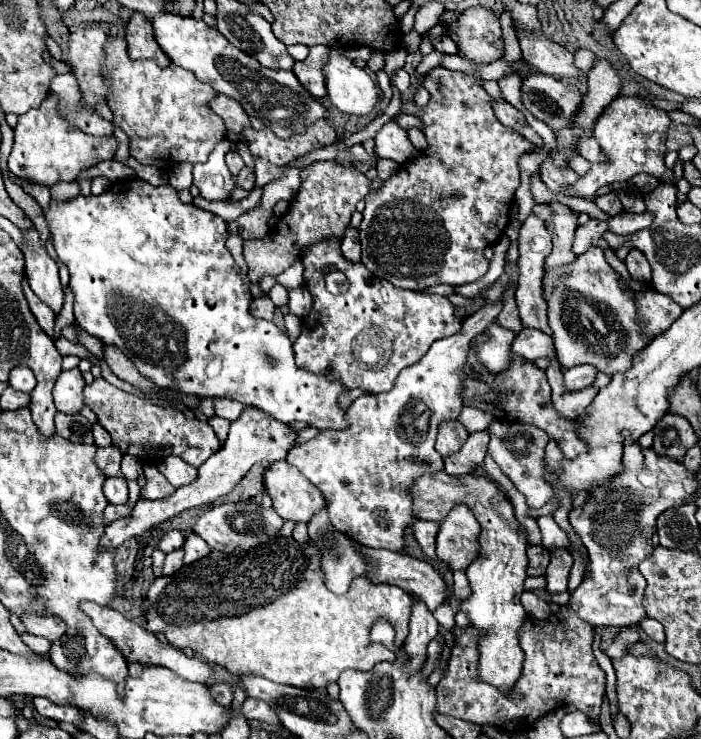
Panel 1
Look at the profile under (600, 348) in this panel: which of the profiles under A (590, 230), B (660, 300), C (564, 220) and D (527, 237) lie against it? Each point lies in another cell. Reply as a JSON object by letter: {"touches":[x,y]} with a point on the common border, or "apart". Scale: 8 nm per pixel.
{"A":{"touches":[583,252]},"B":{"touches":[638,319]},"C":{"touches":[561,265]},"D":{"touches":[544,299]}}

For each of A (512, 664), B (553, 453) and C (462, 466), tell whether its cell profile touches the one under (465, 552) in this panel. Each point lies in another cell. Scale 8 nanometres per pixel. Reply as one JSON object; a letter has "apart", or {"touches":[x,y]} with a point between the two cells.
{"A":{"touches":[479,525]},"B":"apart","C":"apart"}

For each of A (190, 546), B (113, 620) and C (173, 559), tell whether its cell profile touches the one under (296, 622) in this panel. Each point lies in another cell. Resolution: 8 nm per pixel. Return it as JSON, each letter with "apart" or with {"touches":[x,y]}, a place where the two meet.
{"A":{"touches":[198,559]},"B":{"touches":[205,661]},"C":{"touches":[175,572]}}

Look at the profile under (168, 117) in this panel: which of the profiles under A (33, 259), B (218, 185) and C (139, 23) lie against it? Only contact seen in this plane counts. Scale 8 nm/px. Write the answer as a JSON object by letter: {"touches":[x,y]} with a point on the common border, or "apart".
{"A":"apart","B":{"touches":[209,154]},"C":{"touches":[143,58]}}

